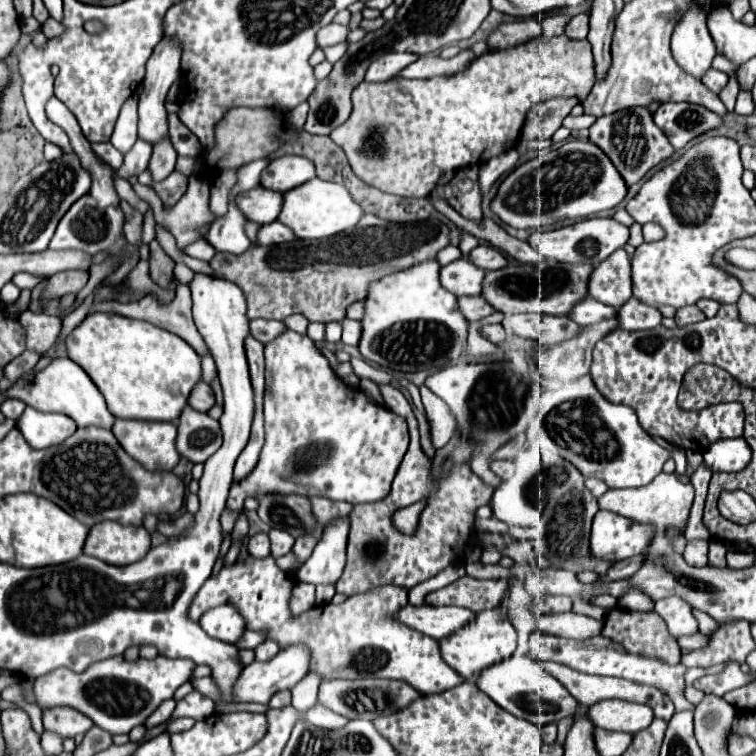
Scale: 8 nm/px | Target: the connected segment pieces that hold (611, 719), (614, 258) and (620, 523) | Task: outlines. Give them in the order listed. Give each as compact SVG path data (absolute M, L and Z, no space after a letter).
M601 701L589 707L589 719L609 731L625 731L635 735L637 731L643 731L653 721L653 709L643 703L629 703L629 701Z
M617 249L609 259L593 269L589 297L615 309L631 299L631 259L625 249Z
M599 511L591 529L591 553L607 561L621 561L645 553L653 541L653 525L637 523L613 511Z

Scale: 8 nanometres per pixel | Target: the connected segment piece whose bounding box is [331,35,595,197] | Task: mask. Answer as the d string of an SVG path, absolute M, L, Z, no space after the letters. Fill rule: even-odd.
M559 35L559 37L537 37L537 39L531 39L531 41L527 41L523 45L517 45L517 47L497 49L497 51L489 51L489 53L485 53L481 57L475 57L465 71L455 73L451 77L391 79L391 81L383 81L383 83L367 83L367 81L363 81L353 91L353 113L351 113L351 117L341 127L333 129L331 139L345 151L353 173L359 179L363 179L367 185L373 185L373 187L377 187L377 189L381 189L385 193L393 193L393 195L399 195L399 197L429 197L429 193L437 187L439 179L445 173L459 171L461 167L469 167L469 165L481 165L487 159L497 157L499 153L505 153L505 151L513 149L515 143L517 143L517 139L519 139L525 115L527 115L527 111L535 103L545 101L545 99L553 99L553 97L579 97L583 101L587 97L587 93L591 91L593 83L595 83L595 75L593 75L593 53L591 53L591 43L587 39L585 41L573 41L573 39L567 39L565 35ZM393 89L401 91L401 95L397 99L393 99Z

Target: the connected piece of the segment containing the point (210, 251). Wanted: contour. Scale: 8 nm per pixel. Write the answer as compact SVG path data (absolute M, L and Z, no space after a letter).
M203 237L197 239L195 243L189 243L183 251L185 251L187 255L195 257L195 259L201 259L201 261L209 261L209 259L215 255L215 247L213 247L209 241L205 241Z

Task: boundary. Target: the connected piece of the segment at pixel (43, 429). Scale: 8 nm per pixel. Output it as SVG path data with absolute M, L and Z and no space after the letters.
M27 407L17 419L17 429L33 449L45 449L63 443L75 433L77 425L71 417L61 413L43 413Z

